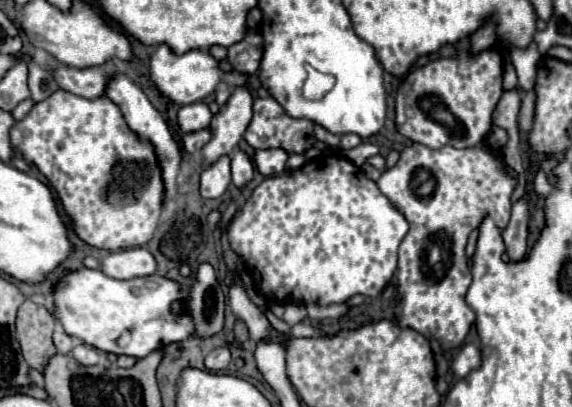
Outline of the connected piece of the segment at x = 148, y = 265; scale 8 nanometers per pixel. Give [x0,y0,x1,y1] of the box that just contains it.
[100,247,156,279]

